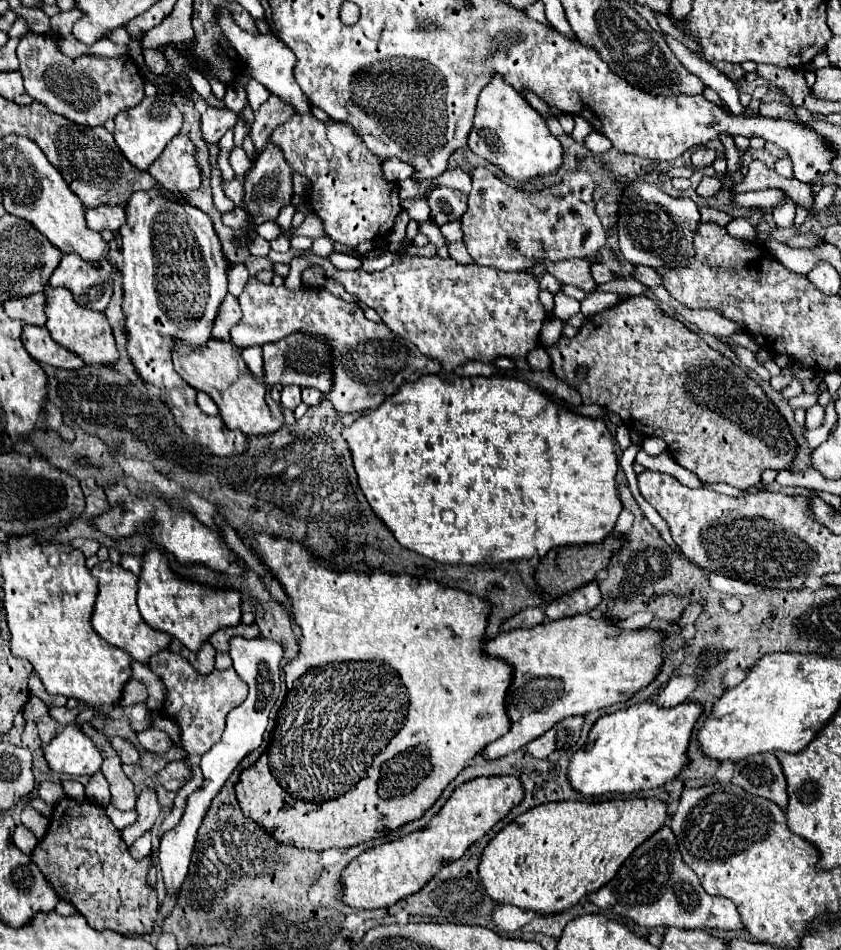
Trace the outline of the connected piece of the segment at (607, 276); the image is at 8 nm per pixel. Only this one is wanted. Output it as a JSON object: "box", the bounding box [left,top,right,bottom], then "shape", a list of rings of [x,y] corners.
{"box":[591,262,613,284],"shape":[[[591,262],[591,276],[593,276],[595,284],[603,284],[603,282],[613,280],[613,272],[607,266],[599,264],[599,262]]]}

